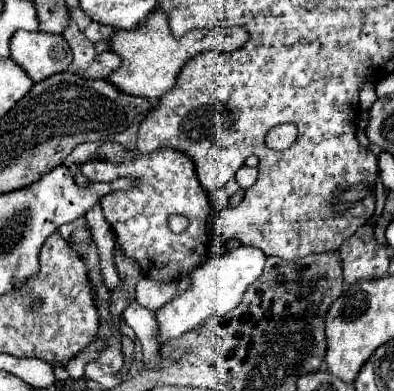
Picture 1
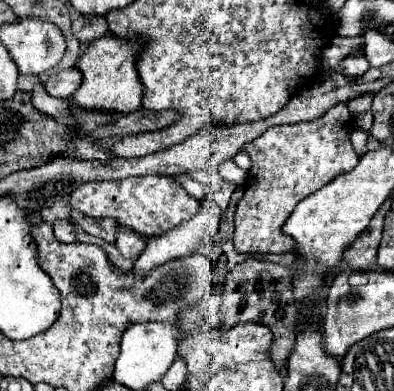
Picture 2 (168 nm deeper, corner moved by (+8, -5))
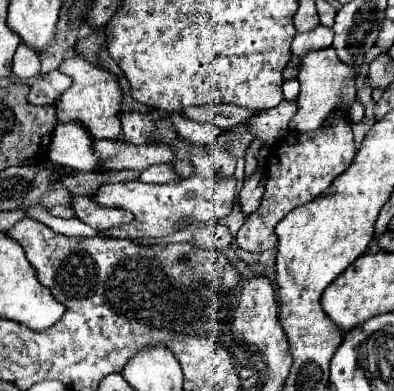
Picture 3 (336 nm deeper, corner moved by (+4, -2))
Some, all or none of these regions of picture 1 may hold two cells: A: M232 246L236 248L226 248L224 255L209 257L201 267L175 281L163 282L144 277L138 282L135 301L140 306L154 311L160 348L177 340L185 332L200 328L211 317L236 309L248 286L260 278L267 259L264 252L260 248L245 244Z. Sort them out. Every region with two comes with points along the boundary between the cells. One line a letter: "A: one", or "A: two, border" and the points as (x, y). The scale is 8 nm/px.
A: two, border (189, 275), (190, 285), (154, 311)

